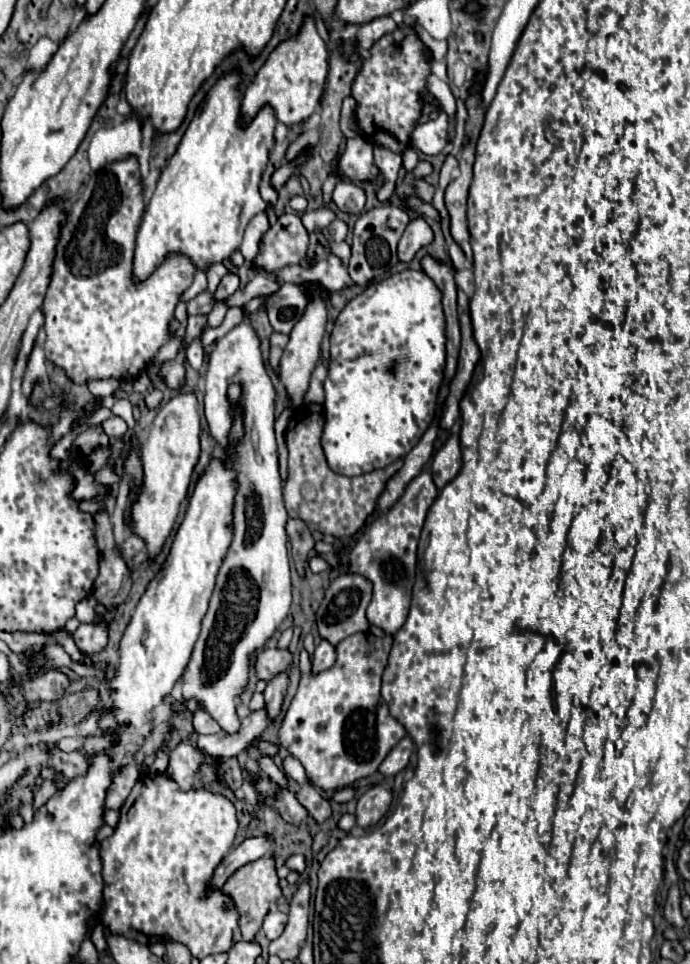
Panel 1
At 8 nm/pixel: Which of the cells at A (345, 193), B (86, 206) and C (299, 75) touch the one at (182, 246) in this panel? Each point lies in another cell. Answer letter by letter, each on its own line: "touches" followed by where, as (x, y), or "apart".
A: apart
B: touches (161, 260)
C: touches (257, 111)

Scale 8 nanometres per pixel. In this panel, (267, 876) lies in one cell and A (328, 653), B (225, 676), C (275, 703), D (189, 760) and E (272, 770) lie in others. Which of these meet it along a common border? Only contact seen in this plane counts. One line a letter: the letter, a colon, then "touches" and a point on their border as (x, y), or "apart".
A: apart
B: apart
C: apart
D: apart
E: apart

